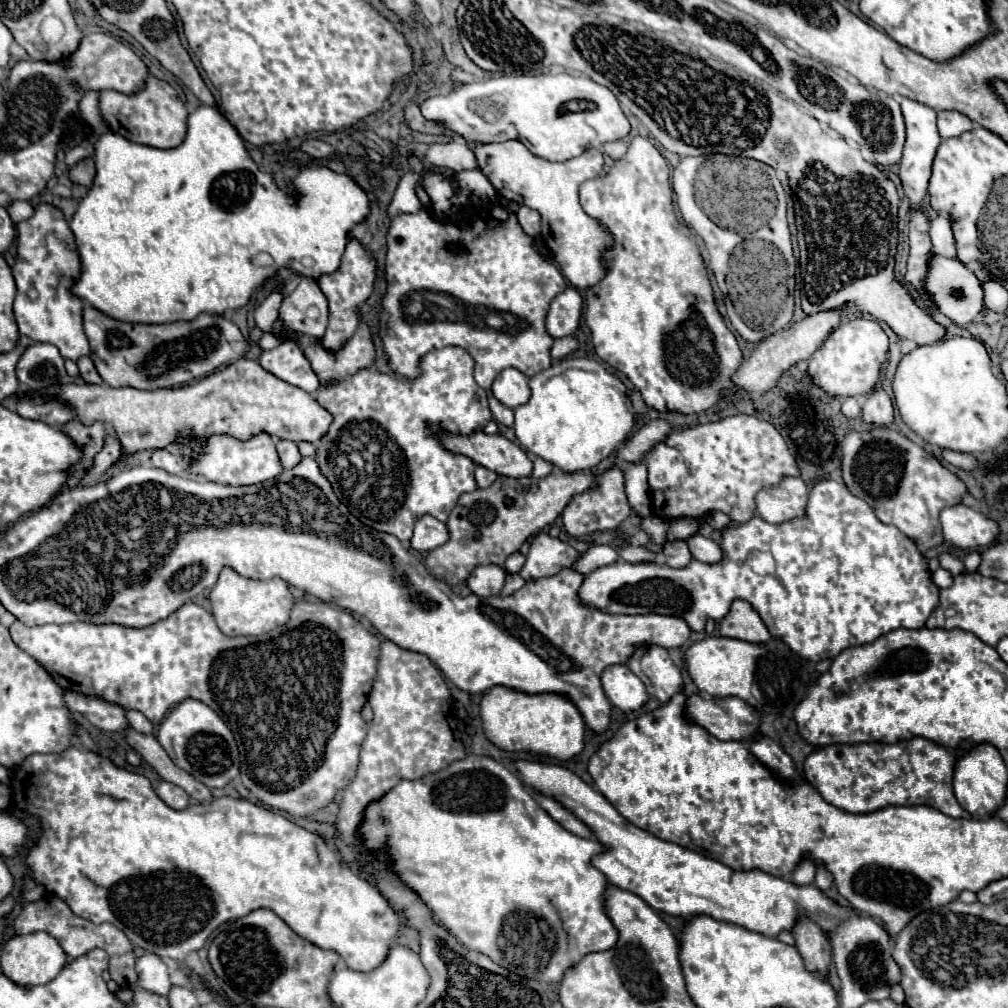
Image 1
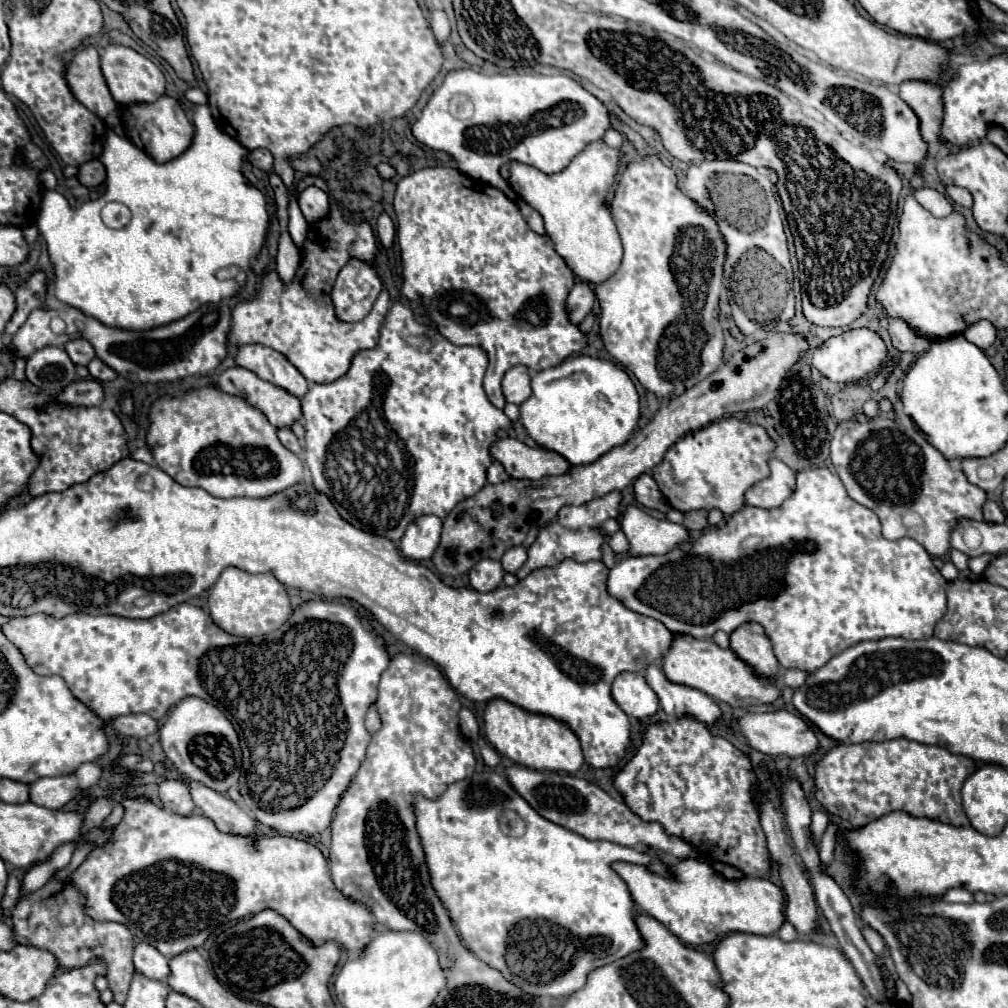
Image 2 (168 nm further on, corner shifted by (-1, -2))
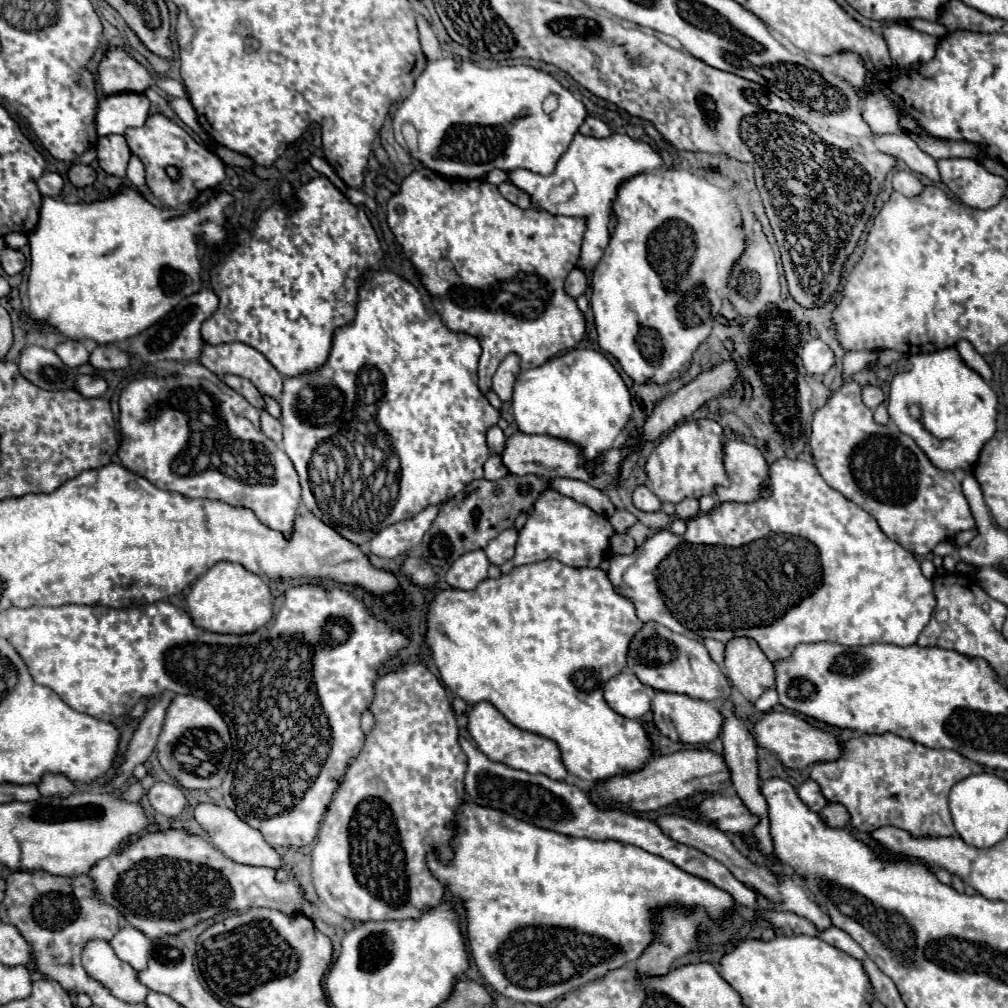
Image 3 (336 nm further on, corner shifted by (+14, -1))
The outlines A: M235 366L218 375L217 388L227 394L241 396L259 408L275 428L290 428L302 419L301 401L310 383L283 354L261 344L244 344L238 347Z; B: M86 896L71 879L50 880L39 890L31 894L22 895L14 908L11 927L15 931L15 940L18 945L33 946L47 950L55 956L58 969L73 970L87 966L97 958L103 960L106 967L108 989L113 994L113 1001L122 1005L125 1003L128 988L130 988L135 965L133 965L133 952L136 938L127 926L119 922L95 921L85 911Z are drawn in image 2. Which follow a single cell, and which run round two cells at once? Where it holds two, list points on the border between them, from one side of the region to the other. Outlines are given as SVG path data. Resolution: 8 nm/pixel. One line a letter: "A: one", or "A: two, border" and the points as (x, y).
A: two, border (235, 365), (253, 371), (262, 379), (282, 387), (299, 399)
B: one

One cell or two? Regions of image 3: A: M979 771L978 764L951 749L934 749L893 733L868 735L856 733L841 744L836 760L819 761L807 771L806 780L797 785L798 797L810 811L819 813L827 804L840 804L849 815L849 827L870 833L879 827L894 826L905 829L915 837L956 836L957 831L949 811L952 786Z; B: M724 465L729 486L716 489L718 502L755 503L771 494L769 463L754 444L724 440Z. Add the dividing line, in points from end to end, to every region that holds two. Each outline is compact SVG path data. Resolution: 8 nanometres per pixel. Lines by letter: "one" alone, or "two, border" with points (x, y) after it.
A: two, border (807, 777), (819, 787), (827, 803)
B: one

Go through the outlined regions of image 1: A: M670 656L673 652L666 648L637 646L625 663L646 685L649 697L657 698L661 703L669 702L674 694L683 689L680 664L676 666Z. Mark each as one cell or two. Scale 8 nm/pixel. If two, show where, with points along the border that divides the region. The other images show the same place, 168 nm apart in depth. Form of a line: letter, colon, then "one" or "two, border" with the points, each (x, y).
A: one

